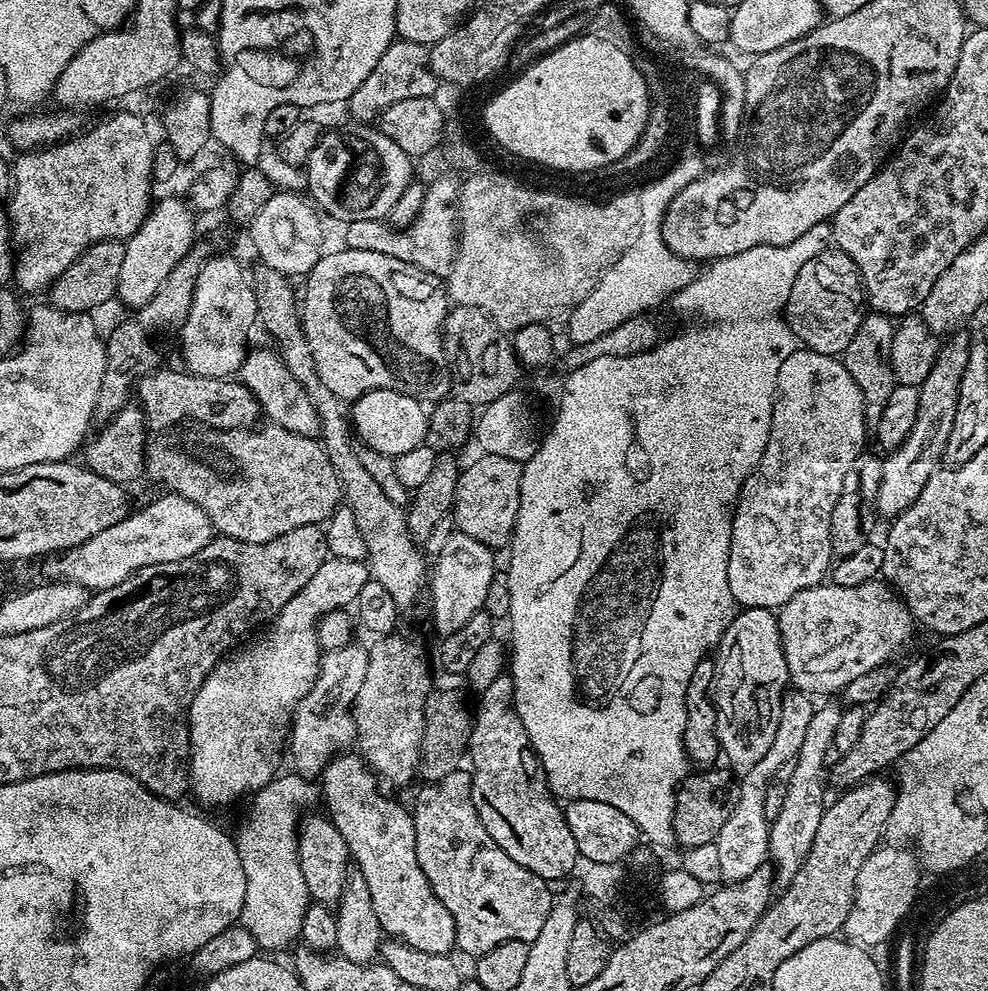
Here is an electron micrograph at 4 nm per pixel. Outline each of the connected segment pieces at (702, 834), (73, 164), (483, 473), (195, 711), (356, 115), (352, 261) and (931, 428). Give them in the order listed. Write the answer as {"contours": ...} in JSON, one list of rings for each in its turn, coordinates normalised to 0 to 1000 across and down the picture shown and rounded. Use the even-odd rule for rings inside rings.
{"contours":[[[[717,773],[712,777],[697,778],[684,794],[681,819],[683,851],[689,852],[692,858],[724,852],[727,838],[731,838],[735,825],[739,825],[743,818],[746,794],[746,784],[736,774]]],[[[117,113],[91,129],[71,141],[62,141],[52,149],[17,156],[17,161],[14,161],[12,196],[6,209],[14,246],[18,251],[14,262],[14,287],[21,296],[48,296],[57,282],[92,246],[101,242],[124,243],[136,237],[150,219],[156,205],[156,141],[150,138],[150,129],[145,119],[134,113]]],[[[491,458],[483,459],[483,464],[475,472],[471,471],[464,482],[464,494],[460,498],[456,524],[462,524],[461,532],[472,538],[476,543],[484,543],[493,553],[505,555],[513,550],[518,543],[524,523],[524,507],[528,498],[528,468],[516,462],[500,461]]],[[[336,561],[314,582],[314,587],[302,595],[285,612],[280,622],[270,631],[271,639],[252,654],[244,653],[228,661],[204,688],[190,714],[190,786],[192,799],[206,811],[235,811],[238,807],[254,804],[265,793],[279,786],[283,759],[288,758],[294,743],[296,719],[304,705],[316,695],[324,680],[326,655],[322,648],[322,628],[334,616],[352,614],[359,606],[362,595],[374,584],[368,565]]],[[[406,40],[397,41],[396,46],[383,59],[383,67],[374,71],[374,76],[362,91],[350,102],[350,109],[360,123],[377,123],[391,111],[391,107],[399,107],[399,103],[408,103],[411,99],[440,98],[443,82],[433,66],[434,49],[423,42]]],[[[349,250],[345,255],[325,258],[324,263],[316,269],[310,280],[312,288],[306,295],[306,310],[303,312],[304,326],[308,331],[310,345],[313,346],[314,356],[318,357],[325,388],[330,390],[335,397],[351,406],[359,406],[366,398],[384,392],[397,392],[400,396],[410,396],[412,400],[426,406],[445,406],[449,399],[457,396],[457,374],[453,371],[453,362],[449,356],[449,322],[455,314],[455,300],[447,286],[446,280],[437,274],[427,272],[423,268],[415,268],[415,264],[407,264],[407,260],[395,260],[395,256],[383,256],[383,252],[358,252]]],[[[971,335],[964,337],[969,339],[961,338],[961,343],[950,348],[945,369],[931,387],[929,420],[925,422],[919,441],[894,461],[893,484],[887,498],[887,515],[892,522],[906,523],[913,520],[927,506],[929,498],[933,498],[933,490],[937,490],[947,473],[952,471],[954,451],[961,441],[970,404],[971,383],[978,371],[982,350],[979,337]]]]}

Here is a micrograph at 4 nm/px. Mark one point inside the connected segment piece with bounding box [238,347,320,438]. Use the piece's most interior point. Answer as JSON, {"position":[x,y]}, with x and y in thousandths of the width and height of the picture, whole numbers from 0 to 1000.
{"position":[285,402]}

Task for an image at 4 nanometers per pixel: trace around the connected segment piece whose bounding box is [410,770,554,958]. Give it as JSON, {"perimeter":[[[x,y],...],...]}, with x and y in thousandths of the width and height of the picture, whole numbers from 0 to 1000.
{"perimeter":[[[463,777],[428,794],[421,803],[421,812],[415,815],[423,874],[427,874],[427,882],[431,882],[443,910],[447,910],[447,914],[455,918],[455,926],[460,926],[462,957],[475,967],[481,967],[492,963],[492,959],[500,959],[500,955],[508,955],[508,951],[527,949],[537,954],[545,947],[561,911],[561,900],[555,897],[558,896],[556,889],[532,878],[532,874],[524,874],[524,870],[492,842],[492,834],[488,834],[488,825],[484,825],[484,817],[480,817],[477,778]]]}

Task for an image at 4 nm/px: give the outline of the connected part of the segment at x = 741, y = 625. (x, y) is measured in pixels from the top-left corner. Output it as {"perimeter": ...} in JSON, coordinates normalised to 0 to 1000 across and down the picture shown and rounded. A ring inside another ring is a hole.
{"perimeter":[[[749,614],[745,622],[739,628],[739,632],[735,632],[735,636],[731,640],[729,649],[723,655],[723,669],[725,675],[721,681],[721,711],[725,714],[725,744],[729,750],[729,758],[732,766],[735,768],[736,774],[740,776],[746,784],[755,781],[755,777],[760,777],[764,771],[775,762],[775,757],[779,757],[779,749],[783,745],[783,740],[787,737],[787,716],[789,715],[789,702],[794,695],[799,693],[798,673],[796,672],[796,664],[791,656],[791,644],[787,636],[787,628],[785,627],[786,619],[779,614]]]}

